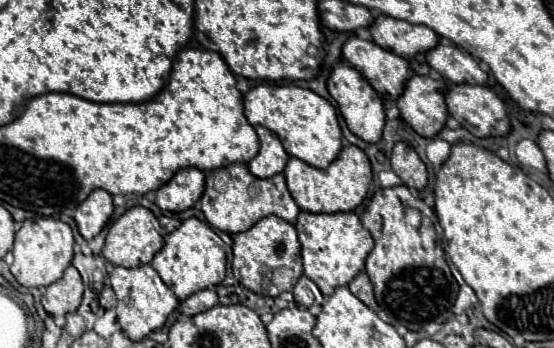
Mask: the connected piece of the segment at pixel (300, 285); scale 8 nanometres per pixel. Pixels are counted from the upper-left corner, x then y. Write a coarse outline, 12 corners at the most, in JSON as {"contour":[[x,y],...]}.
{"contour":[[301,276],[293,296],[305,308],[323,302],[315,284]]}

